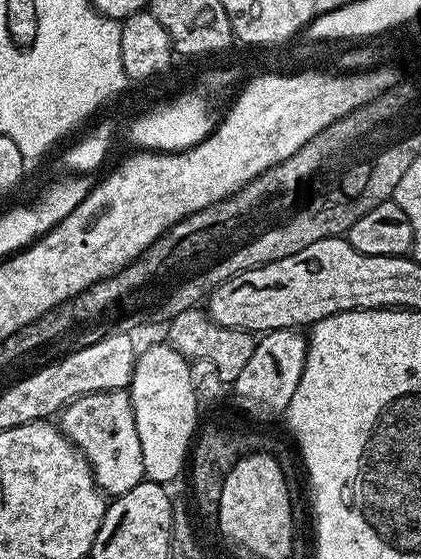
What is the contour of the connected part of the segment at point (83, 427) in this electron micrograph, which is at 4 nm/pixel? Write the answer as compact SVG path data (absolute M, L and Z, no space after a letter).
M129 390L97 391L73 399L62 408L56 423L62 434L90 464L99 491L110 497L123 495L128 493L128 489L136 489L136 485L143 482L146 470Z

